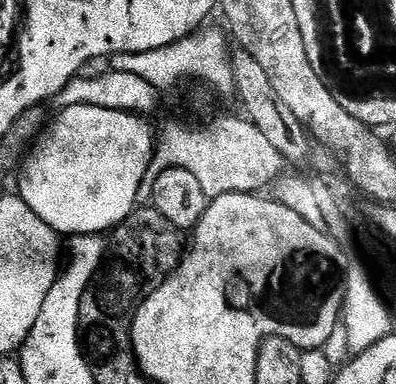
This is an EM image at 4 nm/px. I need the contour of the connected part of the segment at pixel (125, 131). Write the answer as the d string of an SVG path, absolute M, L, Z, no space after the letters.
M76 105L75 107L67 107L60 110L56 114L57 118L48 122L47 128L38 136L35 144L32 146L31 152L24 158L23 164L20 166L21 173L21 190L19 196L21 200L27 203L27 207L31 207L31 211L35 211L35 215L39 215L39 219L43 219L43 223L47 223L52 227L58 235L80 235L83 233L92 233L94 235L105 235L119 224L123 219L127 219L127 215L133 212L139 201L141 184L147 179L147 167L153 161L153 151L155 148L155 129L148 125L144 116L136 113L124 113L123 111L111 111L103 107L93 107L91 105Z

